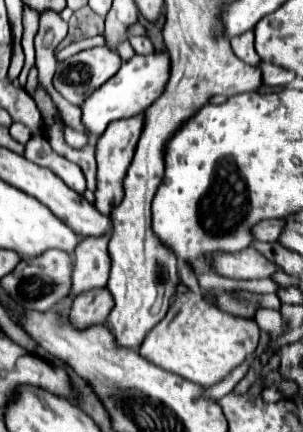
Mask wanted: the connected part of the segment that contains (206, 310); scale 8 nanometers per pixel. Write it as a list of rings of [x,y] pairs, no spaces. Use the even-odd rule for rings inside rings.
[[[182,264],[180,273],[188,292],[174,296],[168,314],[146,334],[138,354],[154,366],[210,388],[228,376],[230,370],[242,364],[250,352],[256,350],[260,342],[260,328],[254,320],[248,322],[246,318],[236,318],[234,314],[204,302],[195,272],[188,264]]]

